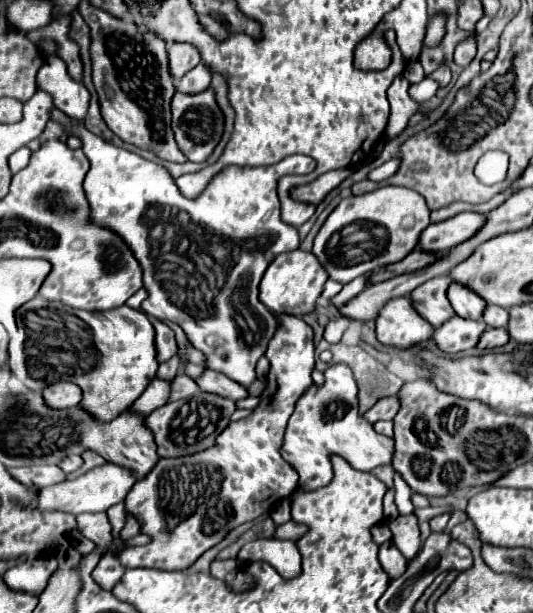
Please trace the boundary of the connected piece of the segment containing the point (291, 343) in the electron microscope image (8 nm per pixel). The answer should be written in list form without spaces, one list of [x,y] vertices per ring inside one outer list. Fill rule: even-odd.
[[[276,315],[276,317],[278,317],[280,327],[276,327],[276,335],[270,339],[268,351],[266,351],[266,357],[270,359],[270,371],[266,377],[268,387],[260,395],[260,405],[252,411],[252,415],[230,423],[216,437],[214,447],[210,447],[206,451],[200,451],[200,453],[188,455],[188,457],[160,459],[154,465],[154,469],[144,479],[138,479],[134,483],[134,487],[130,489],[130,493],[126,495],[126,501],[124,501],[126,511],[140,521],[142,533],[150,535],[152,543],[144,545],[144,547],[128,548],[122,543],[115,543],[117,539],[113,539],[113,543],[108,545],[106,553],[116,551],[116,559],[124,567],[154,567],[154,569],[164,569],[164,571],[186,569],[204,551],[208,551],[210,547],[220,543],[230,529],[234,529],[246,521],[252,521],[260,515],[266,515],[276,501],[280,501],[296,491],[298,475],[296,475],[294,467],[284,461],[284,457],[280,455],[280,449],[284,443],[284,431],[286,431],[288,417],[292,415],[294,405],[300,399],[300,395],[312,385],[314,343],[312,343],[312,327],[302,317],[292,317],[292,315]],[[208,465],[222,475],[222,483],[216,493],[208,487],[210,485],[208,483]]]

